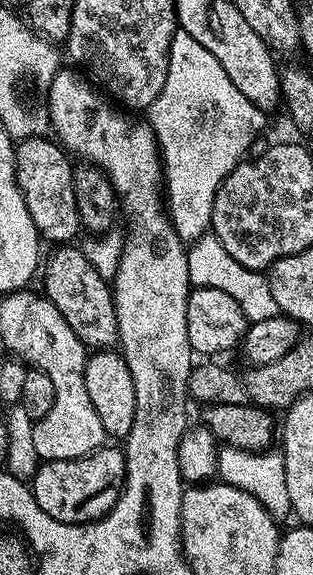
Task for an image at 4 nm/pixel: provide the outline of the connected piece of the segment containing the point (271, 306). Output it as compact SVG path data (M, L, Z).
M205 232L191 243L188 250L188 265L196 268L203 264L206 272L189 273L189 281L193 287L218 288L218 292L226 292L226 296L234 296L242 308L242 312L248 317L249 323L265 322L278 314L278 307L274 296L270 296L270 284L267 277L260 270L252 270L249 266L243 266L239 257L227 250L225 239L217 238L215 233Z

